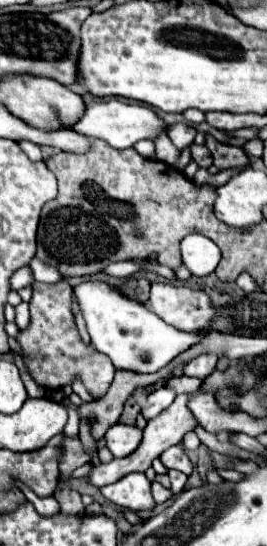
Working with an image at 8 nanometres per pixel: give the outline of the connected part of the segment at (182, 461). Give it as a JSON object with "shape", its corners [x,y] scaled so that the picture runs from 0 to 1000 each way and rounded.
{"shape":[[[655,815],[655,819],[633,819],[618,830],[603,830],[603,848],[625,855],[625,859],[663,859],[663,863],[685,863],[693,870],[708,870],[723,863],[723,852],[708,844],[708,837],[693,833],[685,819],[678,815]]]}

